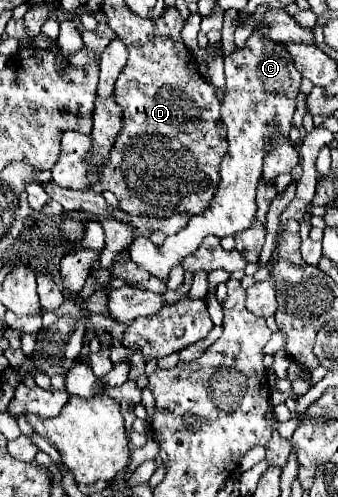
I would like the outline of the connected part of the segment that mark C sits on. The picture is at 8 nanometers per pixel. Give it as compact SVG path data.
M261 27L251 33L243 49L235 49L231 55L225 55L223 61L227 89L221 103L221 119L227 125L229 151L227 157L223 157L221 161L221 181L217 185L215 197L211 199L205 213L193 215L189 219L189 225L183 231L169 235L161 247L153 245L147 237L139 237L129 245L131 259L139 267L165 281L171 267L177 265L183 257L197 251L197 247L207 235L237 235L253 223L257 211L255 191L263 173L263 161L273 149L273 137L287 137L291 131L303 75L289 57L289 53L285 53L283 45L271 41L267 29Z

